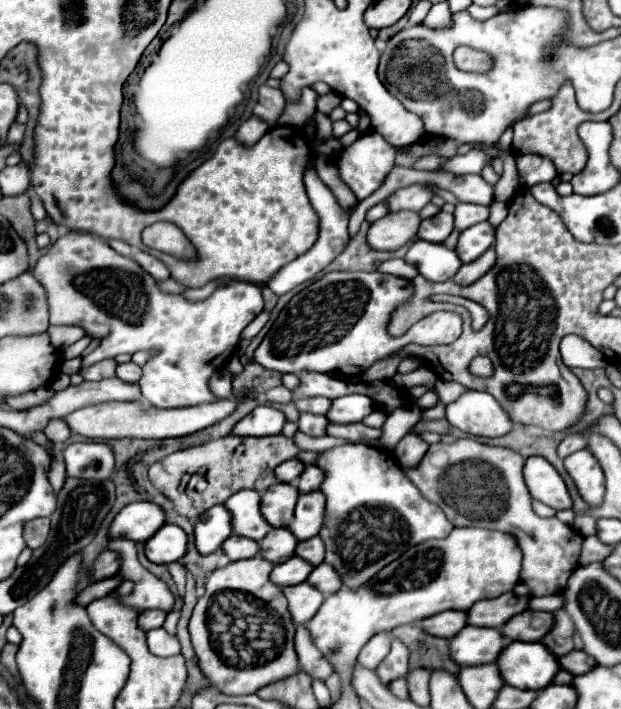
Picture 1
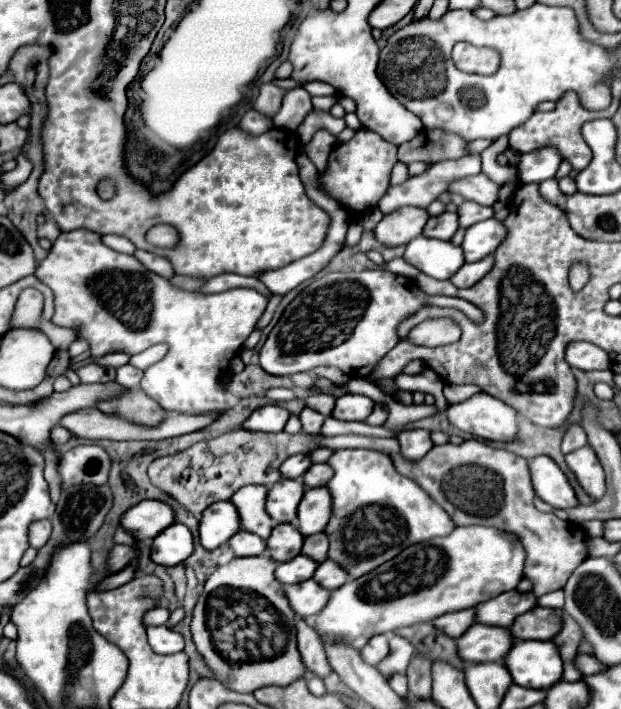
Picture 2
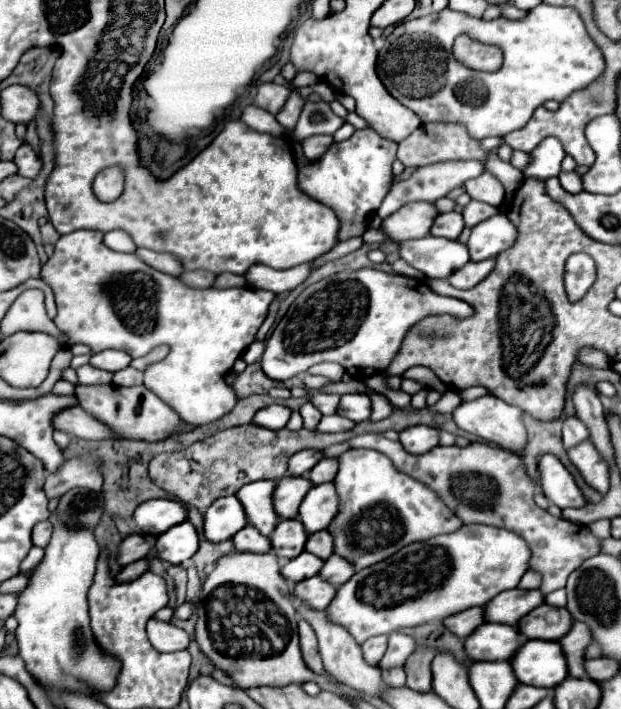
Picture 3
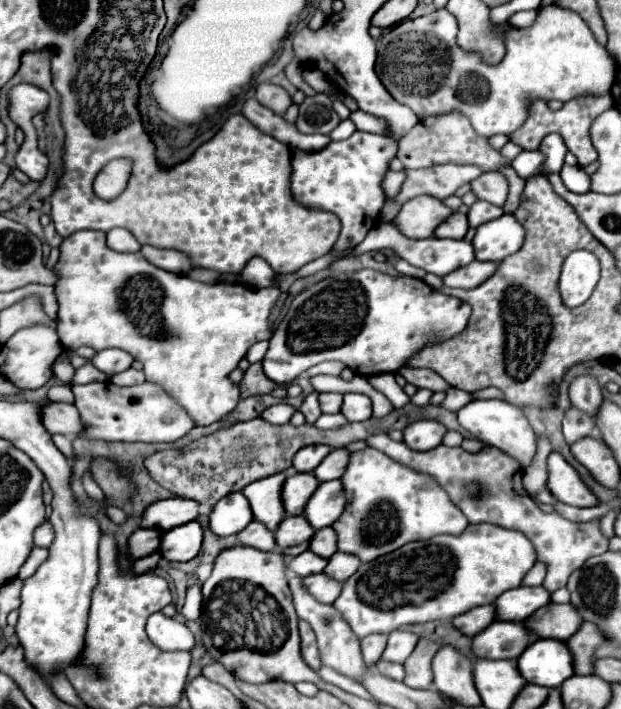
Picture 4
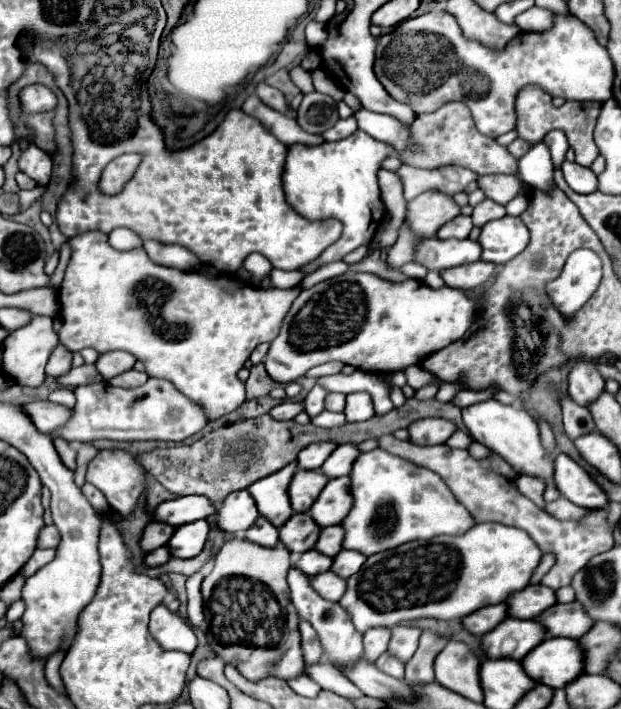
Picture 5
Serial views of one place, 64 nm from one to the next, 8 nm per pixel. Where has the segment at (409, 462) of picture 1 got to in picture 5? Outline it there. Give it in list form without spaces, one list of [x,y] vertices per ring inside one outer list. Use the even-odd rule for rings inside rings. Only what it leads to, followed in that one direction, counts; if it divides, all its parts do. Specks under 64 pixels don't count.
[[[422,418],[414,424],[410,424],[408,434],[410,434],[410,442],[414,442],[418,446],[434,446],[434,444],[446,442],[454,430],[456,430],[456,426],[450,424],[450,420]]]

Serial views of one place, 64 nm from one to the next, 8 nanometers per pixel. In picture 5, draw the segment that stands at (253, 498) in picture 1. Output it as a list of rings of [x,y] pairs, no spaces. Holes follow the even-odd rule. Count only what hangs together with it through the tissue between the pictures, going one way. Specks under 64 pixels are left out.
[[[296,462],[270,474],[268,478],[254,482],[248,488],[248,492],[256,502],[258,514],[266,516],[266,520],[270,520],[270,524],[276,524],[276,528],[280,528],[292,516],[292,508],[288,500],[288,484],[294,472],[296,472]]]

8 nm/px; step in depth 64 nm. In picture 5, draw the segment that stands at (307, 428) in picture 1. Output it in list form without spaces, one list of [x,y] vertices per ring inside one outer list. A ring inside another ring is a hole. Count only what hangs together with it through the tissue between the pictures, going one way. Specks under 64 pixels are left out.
[[[314,386],[312,390],[310,390],[310,394],[306,396],[306,400],[304,400],[304,412],[310,416],[310,418],[314,418],[314,416],[318,416],[322,410],[324,410],[324,398],[326,398],[326,390],[324,388],[320,388],[320,386]]]

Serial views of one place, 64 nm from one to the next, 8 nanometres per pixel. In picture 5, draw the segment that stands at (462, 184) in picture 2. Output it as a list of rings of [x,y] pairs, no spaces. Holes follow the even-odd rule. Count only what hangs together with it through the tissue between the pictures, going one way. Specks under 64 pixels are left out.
[[[480,176],[476,182],[478,188],[486,194],[486,198],[498,204],[510,202],[522,186],[524,190],[528,190],[528,186],[522,180],[518,180],[518,176]]]

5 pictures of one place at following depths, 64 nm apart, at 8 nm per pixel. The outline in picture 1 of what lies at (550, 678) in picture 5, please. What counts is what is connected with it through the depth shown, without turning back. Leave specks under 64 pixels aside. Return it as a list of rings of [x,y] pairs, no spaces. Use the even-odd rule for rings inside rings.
[[[510,642],[496,660],[506,684],[522,690],[546,688],[558,672],[558,658],[542,642]]]

